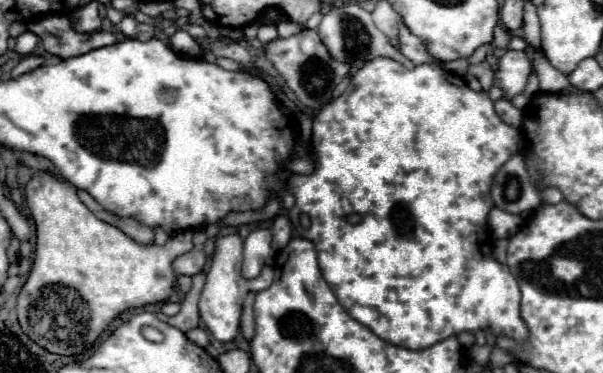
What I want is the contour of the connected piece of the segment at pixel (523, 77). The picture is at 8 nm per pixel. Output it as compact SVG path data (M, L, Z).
M506 50L498 58L498 68L494 70L494 86L498 86L504 92L504 98L512 100L516 94L524 92L530 72L532 60L526 52Z

